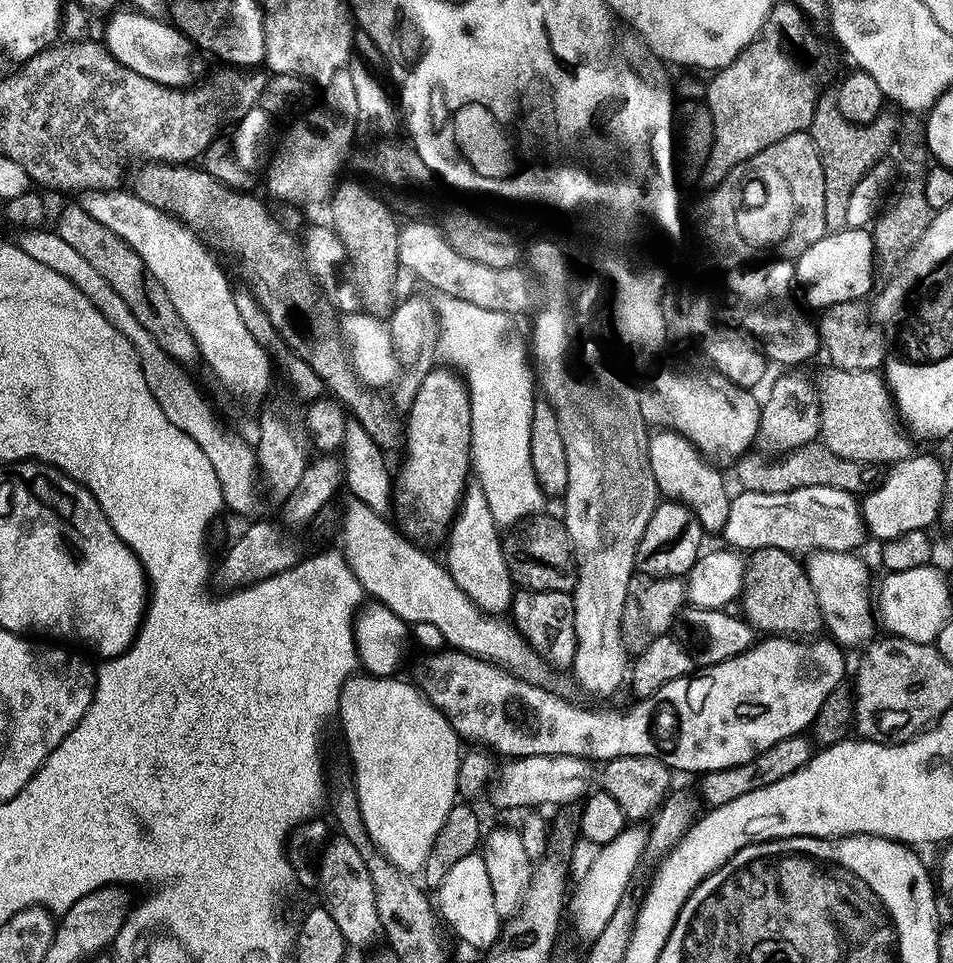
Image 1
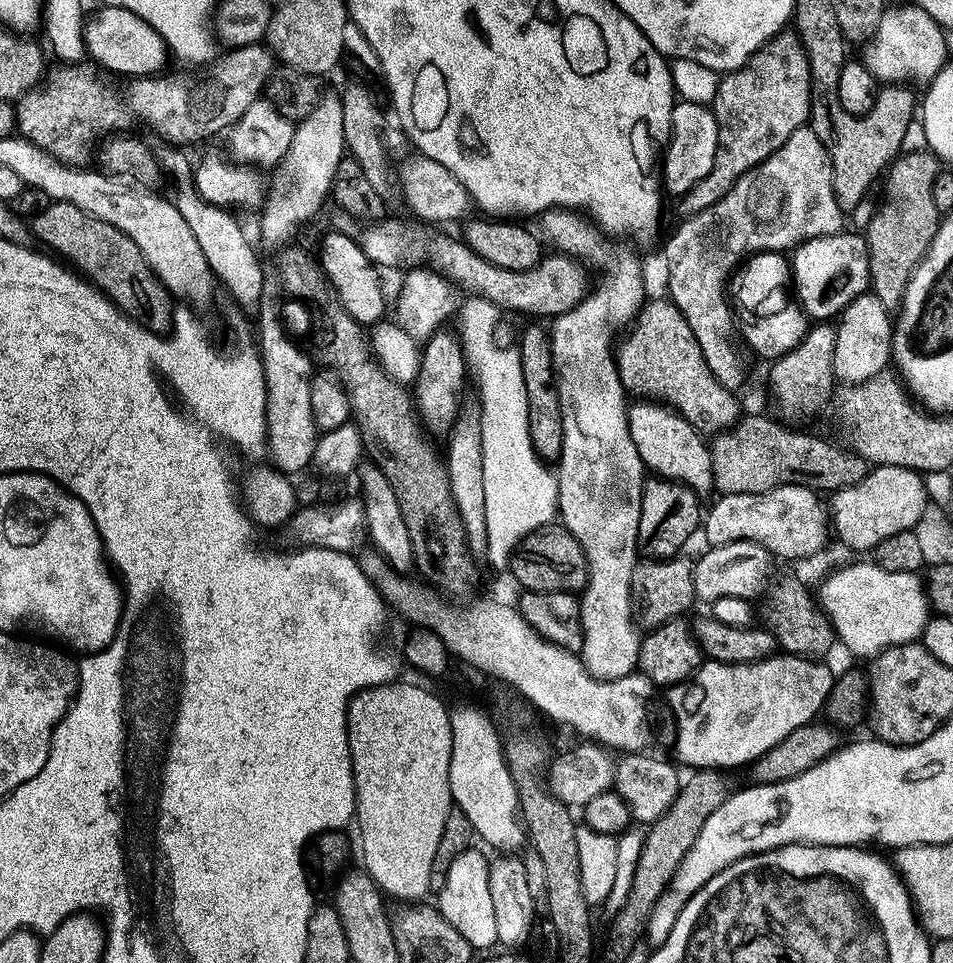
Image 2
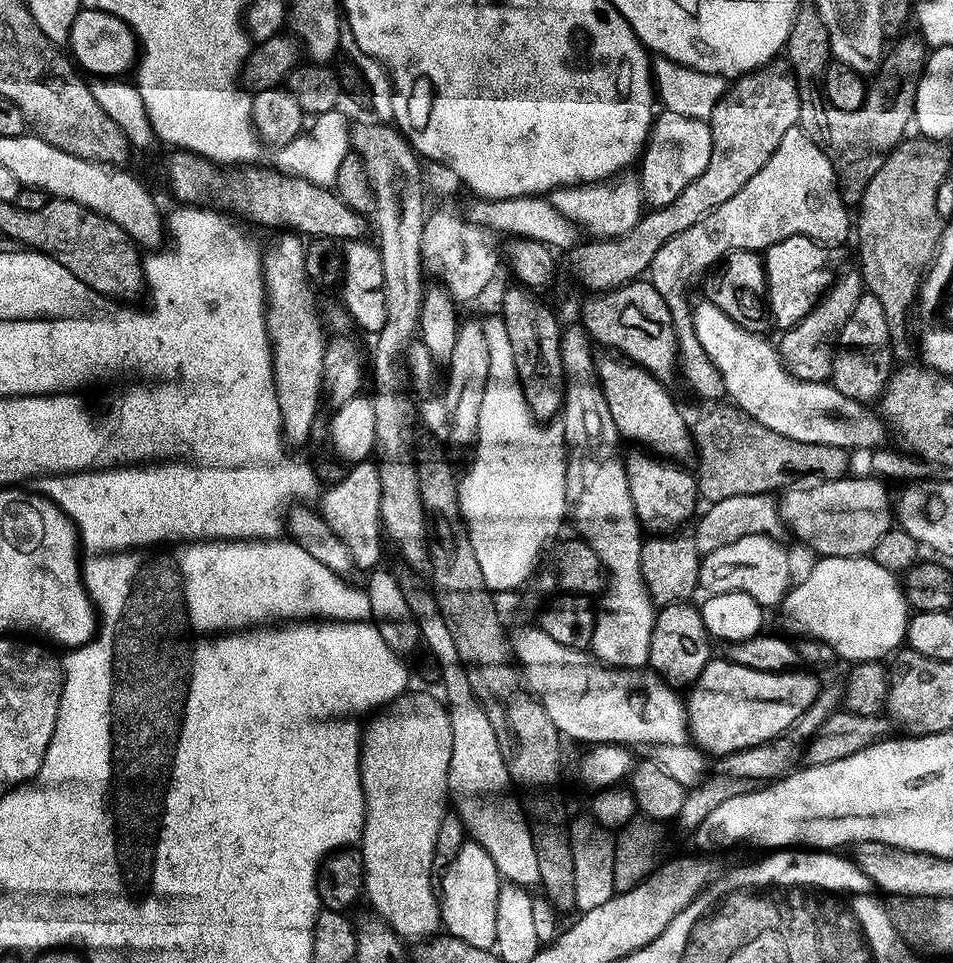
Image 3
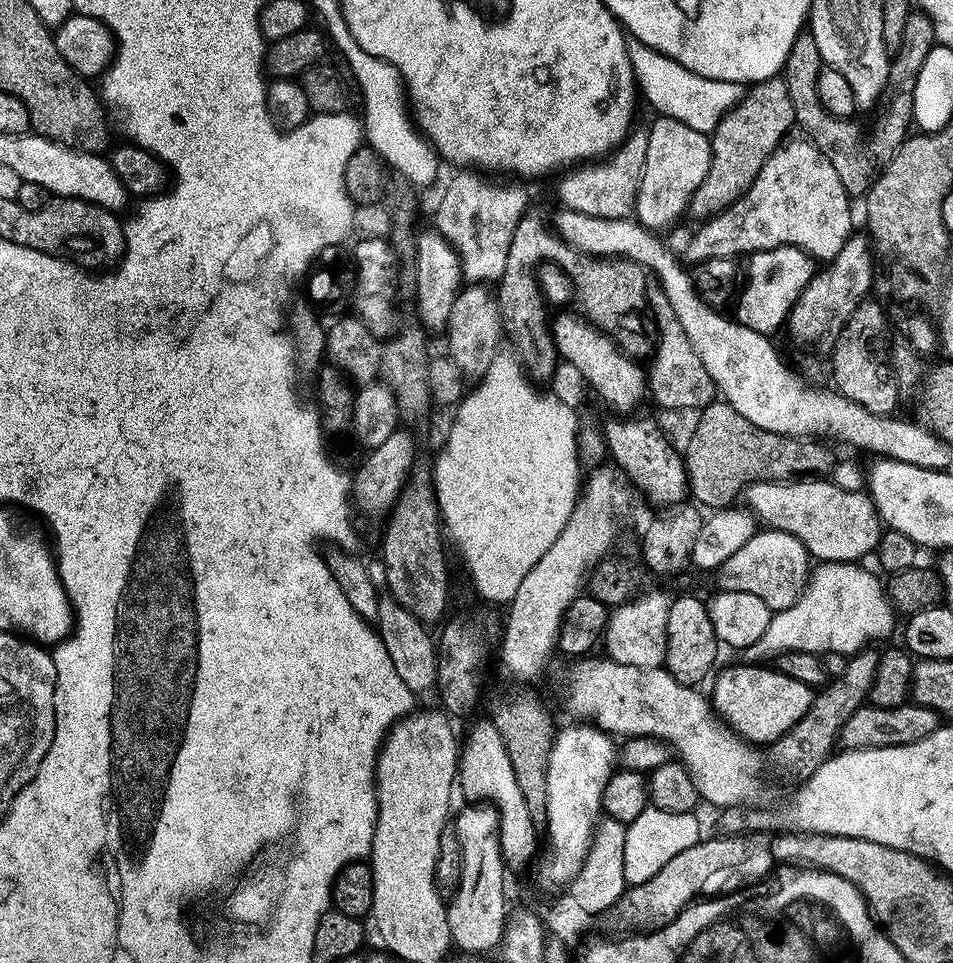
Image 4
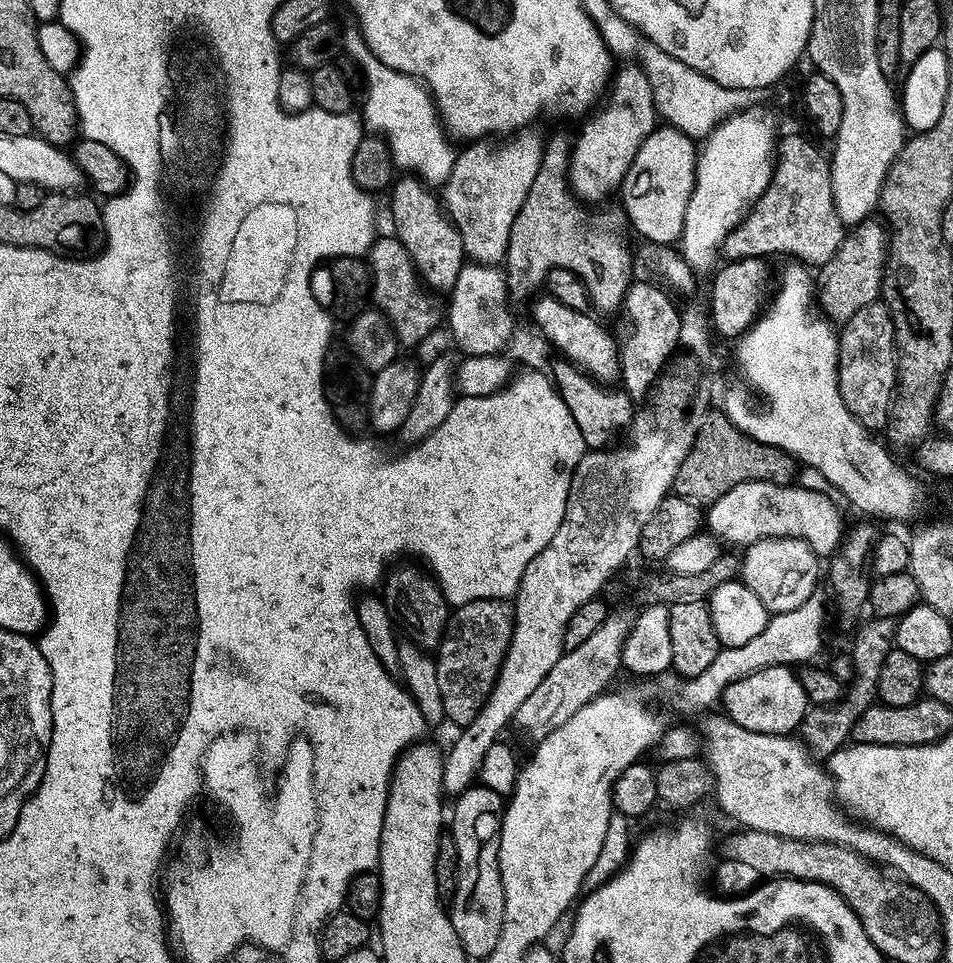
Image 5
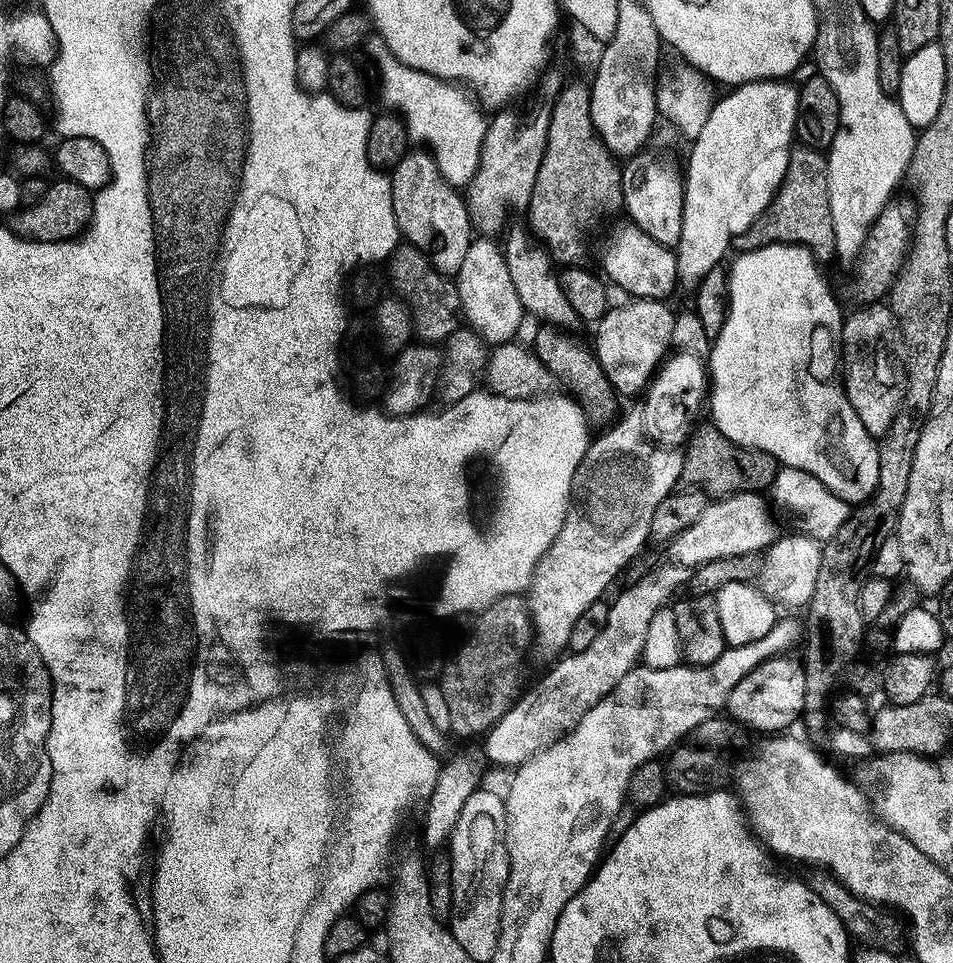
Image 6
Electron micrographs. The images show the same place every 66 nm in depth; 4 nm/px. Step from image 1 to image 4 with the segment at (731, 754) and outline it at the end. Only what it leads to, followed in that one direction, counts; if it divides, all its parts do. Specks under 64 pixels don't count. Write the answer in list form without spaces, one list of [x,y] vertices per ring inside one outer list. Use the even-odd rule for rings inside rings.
[[[728,668],[720,677],[718,676],[715,677],[717,680],[712,688],[712,694],[710,692],[712,708],[735,735],[756,746],[764,746],[794,727],[806,715],[814,697],[813,689],[809,685],[798,682],[779,670],[772,669],[771,672],[768,668]]]

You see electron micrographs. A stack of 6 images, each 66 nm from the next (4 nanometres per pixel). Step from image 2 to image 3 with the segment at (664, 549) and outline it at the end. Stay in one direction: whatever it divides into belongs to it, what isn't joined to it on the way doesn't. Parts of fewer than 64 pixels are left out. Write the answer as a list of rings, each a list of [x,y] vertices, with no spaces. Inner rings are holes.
[[[644,450],[632,451],[636,452],[629,451],[625,455],[624,465],[630,482],[630,496],[634,502],[636,517],[640,519],[641,529],[657,536],[679,533],[683,529],[680,527],[697,515],[696,503],[701,503],[702,500],[695,475],[689,469],[687,472],[679,463],[669,462]]]

